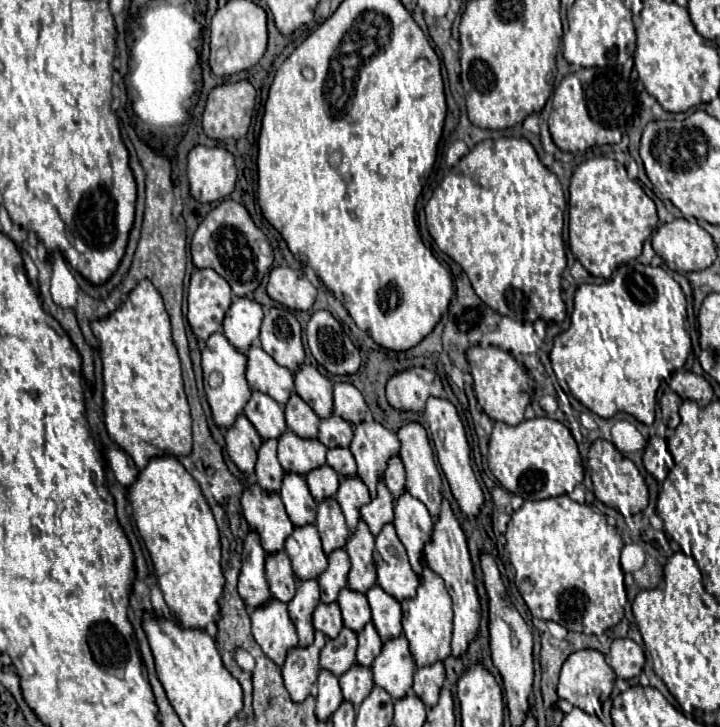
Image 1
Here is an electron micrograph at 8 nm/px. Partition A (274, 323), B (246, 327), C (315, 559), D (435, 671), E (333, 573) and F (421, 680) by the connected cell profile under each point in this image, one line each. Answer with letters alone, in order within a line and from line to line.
A
B
C
D F
E

